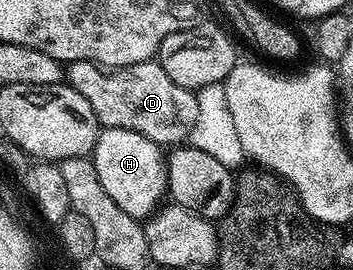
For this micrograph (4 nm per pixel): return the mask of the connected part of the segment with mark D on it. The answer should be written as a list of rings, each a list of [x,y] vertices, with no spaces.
[[[158,61],[104,69],[97,63],[66,64],[65,79],[81,93],[104,128],[120,127],[141,133],[160,145],[179,145],[190,136],[197,119],[196,92],[177,85]]]

